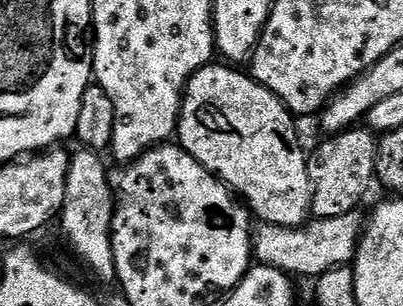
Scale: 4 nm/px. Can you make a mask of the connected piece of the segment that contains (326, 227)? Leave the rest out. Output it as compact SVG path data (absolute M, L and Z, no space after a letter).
M357 210L350 214L338 214L338 218L312 218L298 228L257 223L252 230L255 263L277 268L293 278L319 278L330 270L351 265L355 261L356 247L359 246L366 227L366 216L362 213L363 211Z

